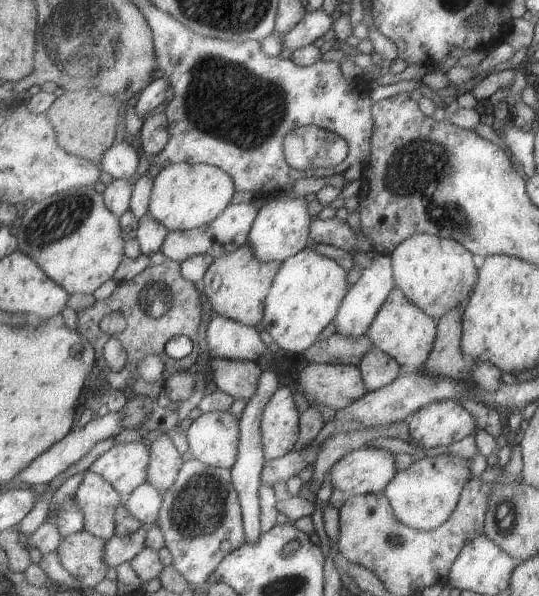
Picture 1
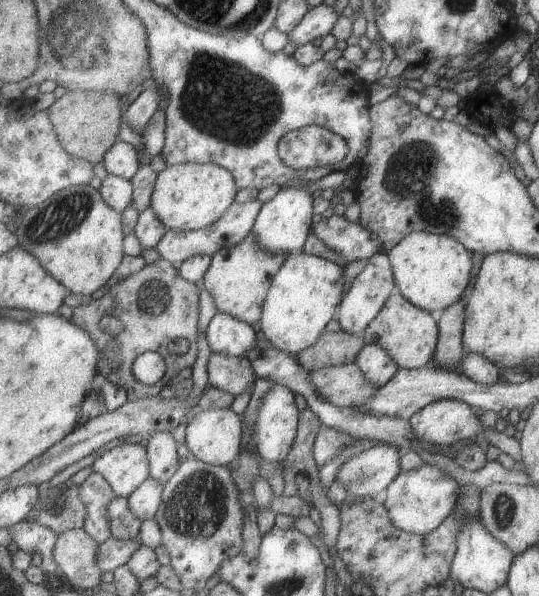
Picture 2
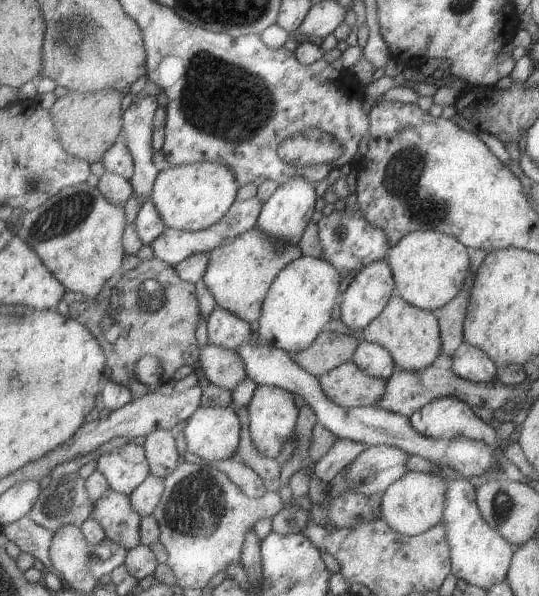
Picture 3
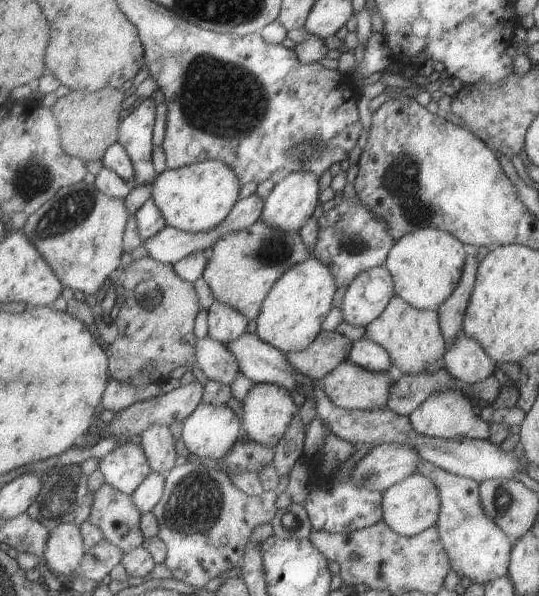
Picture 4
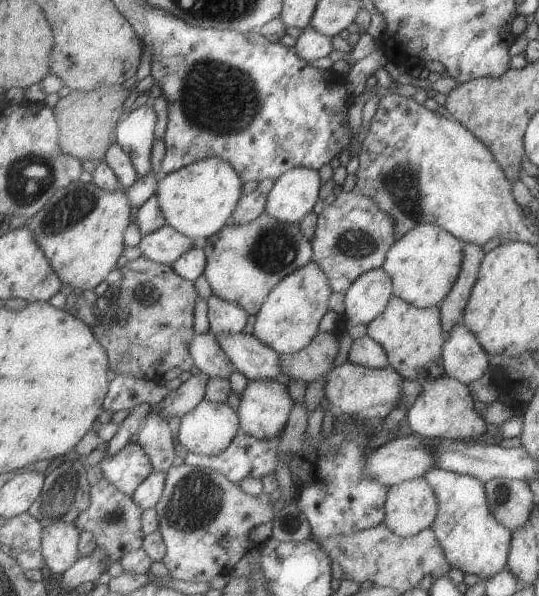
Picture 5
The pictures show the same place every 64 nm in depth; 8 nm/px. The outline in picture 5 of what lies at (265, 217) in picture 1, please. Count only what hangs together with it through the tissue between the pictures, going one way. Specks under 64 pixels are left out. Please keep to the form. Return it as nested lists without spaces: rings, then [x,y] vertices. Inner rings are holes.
[[[290,169],[270,190],[266,212],[280,222],[300,224],[319,202],[321,184],[323,180],[316,169]]]

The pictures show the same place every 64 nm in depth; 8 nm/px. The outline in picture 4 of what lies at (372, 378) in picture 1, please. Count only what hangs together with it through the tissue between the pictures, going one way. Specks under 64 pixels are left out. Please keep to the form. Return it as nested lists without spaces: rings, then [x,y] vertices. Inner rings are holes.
[[[363,336],[353,343],[348,357],[355,365],[374,372],[393,371],[389,352]]]

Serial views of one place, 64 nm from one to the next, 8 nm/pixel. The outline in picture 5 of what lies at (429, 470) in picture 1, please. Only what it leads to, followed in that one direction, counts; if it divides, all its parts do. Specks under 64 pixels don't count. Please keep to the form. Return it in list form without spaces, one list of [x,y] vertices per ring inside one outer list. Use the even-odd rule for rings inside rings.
[[[423,477],[410,479],[388,488],[382,523],[399,537],[414,537],[434,522],[437,510],[430,484]]]

